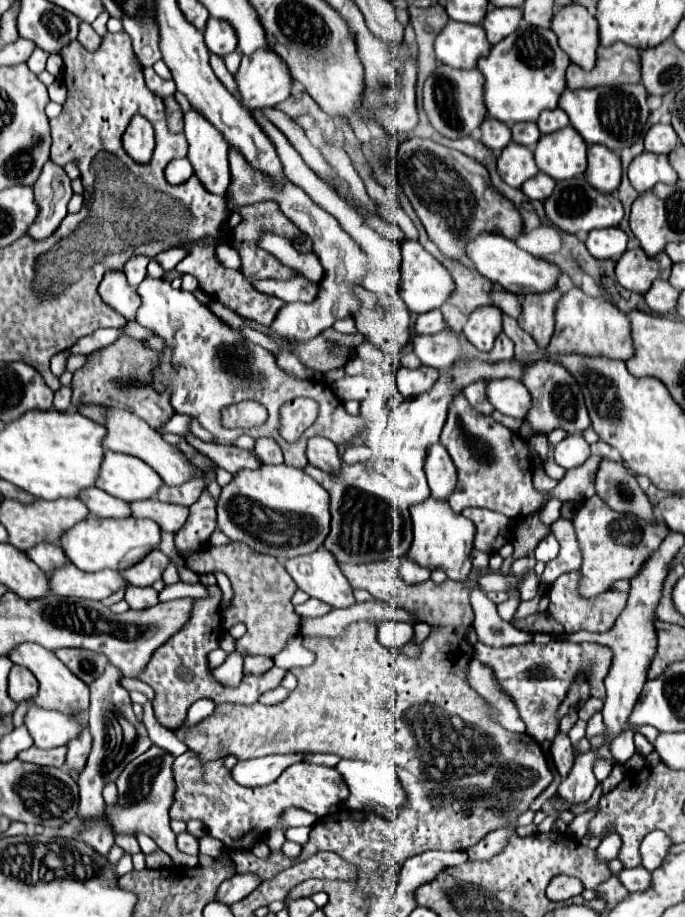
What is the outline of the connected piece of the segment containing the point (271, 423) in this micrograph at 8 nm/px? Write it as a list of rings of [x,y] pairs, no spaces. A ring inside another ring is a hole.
[[[147,276],[139,286],[141,306],[137,310],[135,320],[145,328],[151,328],[157,336],[165,338],[167,348],[163,350],[161,366],[155,368],[153,388],[157,392],[163,392],[171,388],[171,404],[177,414],[189,414],[199,424],[209,430],[215,436],[217,444],[231,446],[241,434],[249,434],[253,438],[261,436],[273,436],[283,454],[285,464],[305,468],[305,444],[311,436],[323,436],[333,440],[335,444],[347,444],[357,432],[361,430],[363,422],[361,418],[349,416],[343,408],[343,402],[333,394],[333,390],[323,382],[303,382],[293,380],[281,368],[275,364],[275,356],[269,354],[269,370],[267,370],[267,352],[265,348],[251,344],[241,338],[239,332],[229,328],[225,322],[221,322],[207,306],[203,306],[191,292],[183,289],[175,289],[163,278],[151,278]],[[293,398],[313,398],[319,402],[319,408],[323,408],[315,420],[313,426],[305,430],[305,434],[297,442],[287,442],[279,436],[279,410],[285,402]],[[241,400],[257,400],[261,402],[269,418],[257,428],[249,430],[227,430],[221,426],[221,408],[241,402]]]

